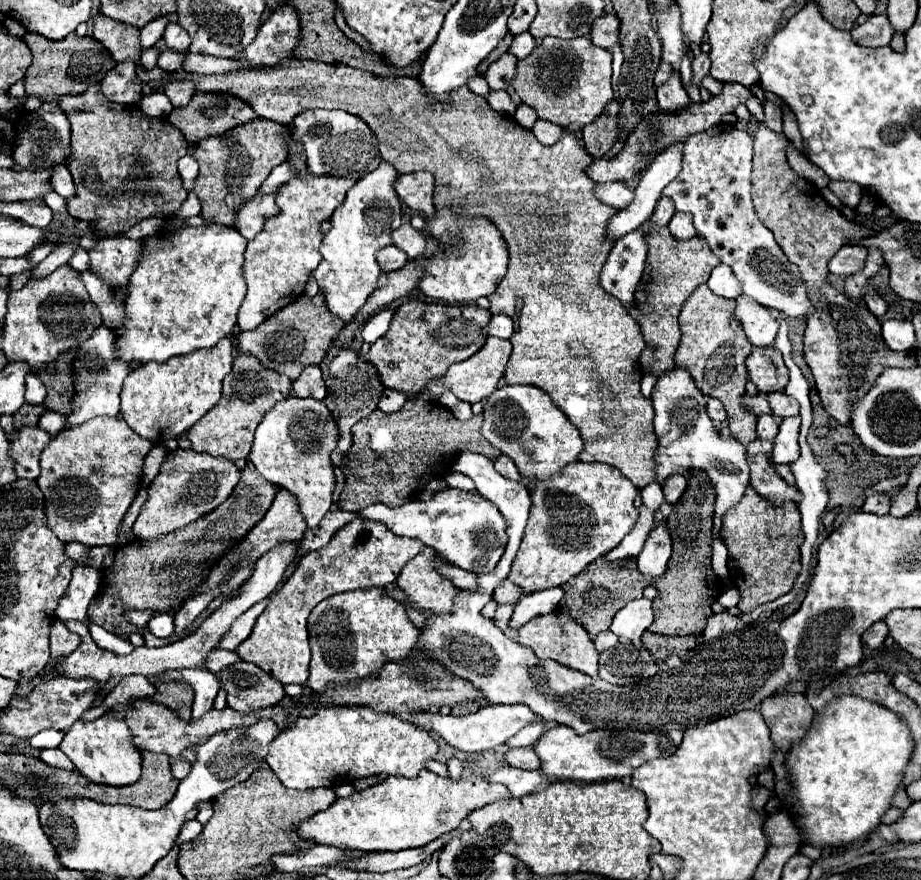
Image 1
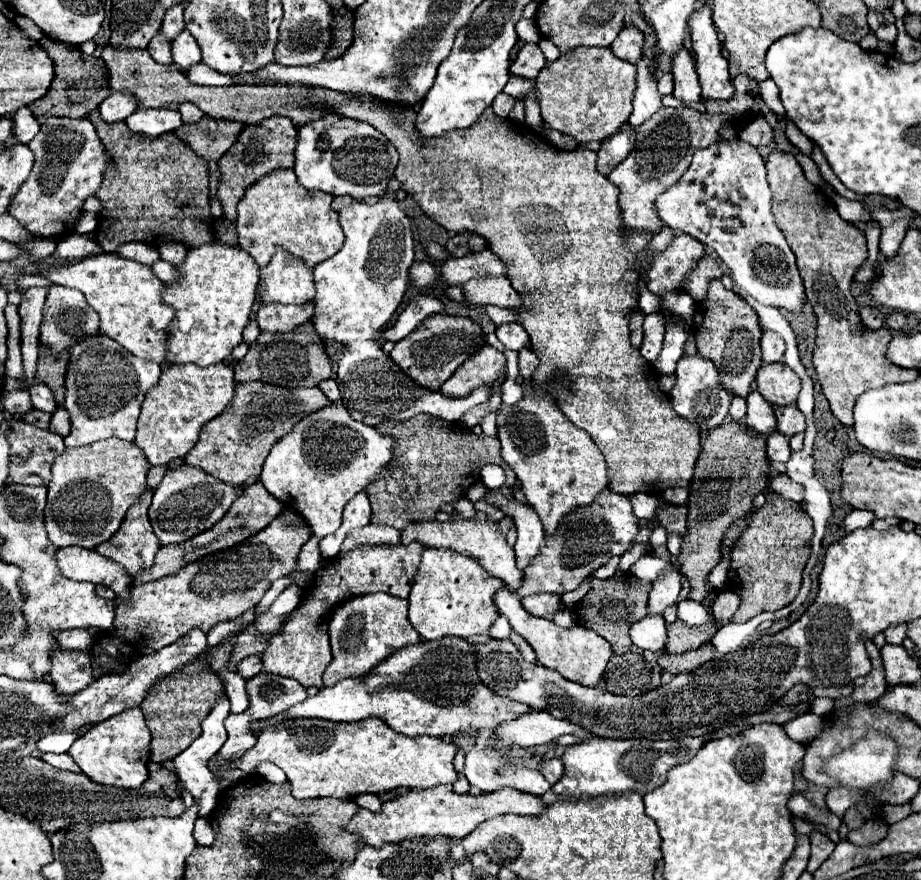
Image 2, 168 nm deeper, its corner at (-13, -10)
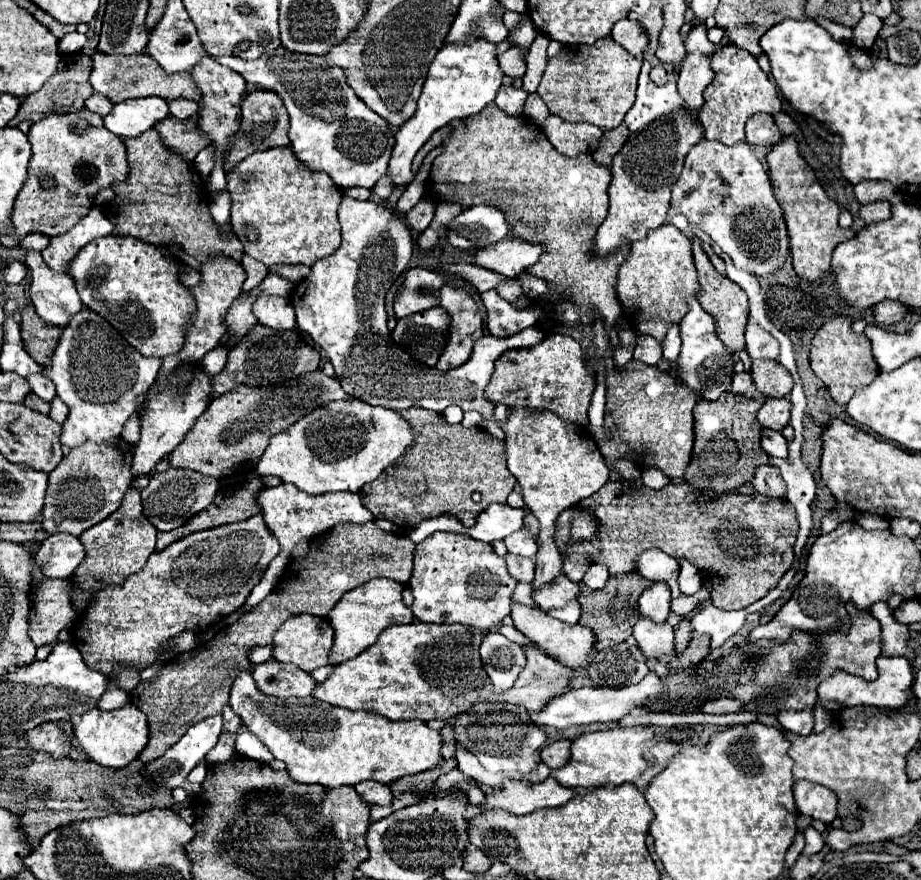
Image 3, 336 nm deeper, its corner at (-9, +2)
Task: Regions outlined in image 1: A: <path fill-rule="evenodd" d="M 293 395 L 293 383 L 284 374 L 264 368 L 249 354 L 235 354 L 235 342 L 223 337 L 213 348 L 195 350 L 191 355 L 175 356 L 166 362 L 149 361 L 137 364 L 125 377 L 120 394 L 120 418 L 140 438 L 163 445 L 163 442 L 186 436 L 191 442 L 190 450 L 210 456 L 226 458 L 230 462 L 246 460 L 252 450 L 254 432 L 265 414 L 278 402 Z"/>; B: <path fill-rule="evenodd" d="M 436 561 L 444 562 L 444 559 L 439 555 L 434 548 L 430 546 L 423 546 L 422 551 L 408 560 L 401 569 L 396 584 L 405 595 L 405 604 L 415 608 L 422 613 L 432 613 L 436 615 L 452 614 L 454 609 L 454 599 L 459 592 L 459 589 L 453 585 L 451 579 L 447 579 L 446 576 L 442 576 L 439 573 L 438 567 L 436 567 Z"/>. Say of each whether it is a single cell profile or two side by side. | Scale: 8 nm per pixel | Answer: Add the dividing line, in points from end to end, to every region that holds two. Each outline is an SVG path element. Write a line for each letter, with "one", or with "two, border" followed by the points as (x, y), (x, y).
A: two, border (235, 354), (230, 372), (221, 382), (218, 402), (184, 435)
B: one

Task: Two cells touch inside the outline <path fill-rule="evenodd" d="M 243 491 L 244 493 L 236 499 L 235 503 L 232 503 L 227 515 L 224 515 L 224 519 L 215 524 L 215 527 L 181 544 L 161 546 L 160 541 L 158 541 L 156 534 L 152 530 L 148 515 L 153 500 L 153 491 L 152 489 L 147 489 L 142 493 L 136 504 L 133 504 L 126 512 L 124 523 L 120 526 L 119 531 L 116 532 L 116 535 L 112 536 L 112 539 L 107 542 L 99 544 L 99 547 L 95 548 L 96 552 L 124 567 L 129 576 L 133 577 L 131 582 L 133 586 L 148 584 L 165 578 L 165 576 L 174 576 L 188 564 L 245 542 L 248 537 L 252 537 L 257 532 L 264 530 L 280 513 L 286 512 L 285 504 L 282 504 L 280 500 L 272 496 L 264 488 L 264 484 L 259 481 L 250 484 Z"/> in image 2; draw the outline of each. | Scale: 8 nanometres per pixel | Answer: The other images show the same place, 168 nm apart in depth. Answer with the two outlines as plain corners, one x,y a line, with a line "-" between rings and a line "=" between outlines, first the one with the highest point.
259,481
250,484
243,491
244,493
236,499
235,503
232,503
227,515
224,515
224,519
215,524
215,527
181,544
161,546
156,554
154,564
150,568
145,568
139,575
133,576
131,585
141,586
142,584
148,584
165,578
165,576
174,576
177,572
181,572
182,568
185,568
188,564
245,542
245,540
248,540
248,537
252,537
257,532
264,530
280,513
286,512
285,504
282,504
280,500
272,496
264,488
264,484
261,484
=
147,489
142,493
136,504
133,504
126,512
124,523
120,526
116,535
112,536
112,539
103,544
99,544
96,547
96,552
102,556
108,557
116,563
119,563
121,567
124,567
129,576
137,576
139,573
150,568
154,564
156,554
161,548
160,541
158,541
156,534
151,527
148,511
153,500
152,489

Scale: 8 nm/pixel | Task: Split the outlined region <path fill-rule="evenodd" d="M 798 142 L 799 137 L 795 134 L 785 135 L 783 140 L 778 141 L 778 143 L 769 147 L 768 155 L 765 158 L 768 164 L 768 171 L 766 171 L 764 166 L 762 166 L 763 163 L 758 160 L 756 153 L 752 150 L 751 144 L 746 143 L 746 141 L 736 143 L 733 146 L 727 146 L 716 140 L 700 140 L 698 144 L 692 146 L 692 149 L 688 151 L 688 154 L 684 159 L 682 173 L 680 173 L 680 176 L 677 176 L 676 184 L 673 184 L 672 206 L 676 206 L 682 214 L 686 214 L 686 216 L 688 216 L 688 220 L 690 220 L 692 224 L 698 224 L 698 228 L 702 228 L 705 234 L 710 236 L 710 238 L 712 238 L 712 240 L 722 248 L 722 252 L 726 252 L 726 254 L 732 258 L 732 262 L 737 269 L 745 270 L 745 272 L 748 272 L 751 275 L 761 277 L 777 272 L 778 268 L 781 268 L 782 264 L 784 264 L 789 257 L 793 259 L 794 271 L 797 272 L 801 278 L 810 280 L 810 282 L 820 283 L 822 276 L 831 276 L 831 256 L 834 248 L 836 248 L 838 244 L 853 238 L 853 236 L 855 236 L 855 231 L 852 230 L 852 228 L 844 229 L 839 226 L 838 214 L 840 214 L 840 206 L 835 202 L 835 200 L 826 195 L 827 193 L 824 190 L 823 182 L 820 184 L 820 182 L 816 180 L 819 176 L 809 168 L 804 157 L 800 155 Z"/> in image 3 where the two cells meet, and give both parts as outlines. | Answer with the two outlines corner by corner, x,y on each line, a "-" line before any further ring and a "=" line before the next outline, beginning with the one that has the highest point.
795,134
785,135
783,140
769,147
768,155
765,158
768,164
767,173
769,173
769,178
771,178
776,201
783,210
783,218
785,219
787,234
789,235
789,258
793,259
794,271
801,278
810,280
810,282
820,283
822,276
831,276
831,256
834,248
838,244
853,238
855,231
852,228
844,229
839,226
838,214
840,214
840,206
835,200
826,195
823,182
820,184
816,180
819,176
809,168
804,157
800,155
798,142
799,137
=
702,139
688,151
682,173
677,176
672,188
672,206
686,214
692,224
698,224
698,228
702,228
722,248
722,252
732,258
737,269
745,270
756,277
777,272
790,256
783,210
774,196
769,173
762,165
751,144
746,141
727,146
716,140

